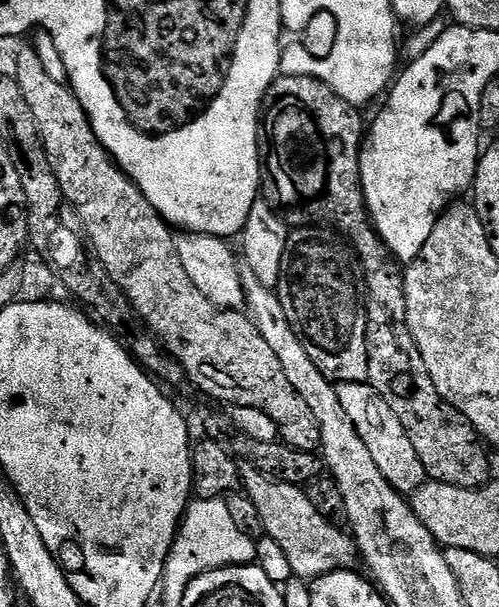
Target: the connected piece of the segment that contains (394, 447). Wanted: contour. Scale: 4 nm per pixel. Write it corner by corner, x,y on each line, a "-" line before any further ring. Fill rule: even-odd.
345,382
336,387
338,400
341,402
347,418
350,420
360,440
367,446
371,456
379,466
385,479
397,492
404,496
412,495
426,483
425,467
418,458
414,444
405,433
397,432
394,417
390,414
389,405
381,399
369,383

